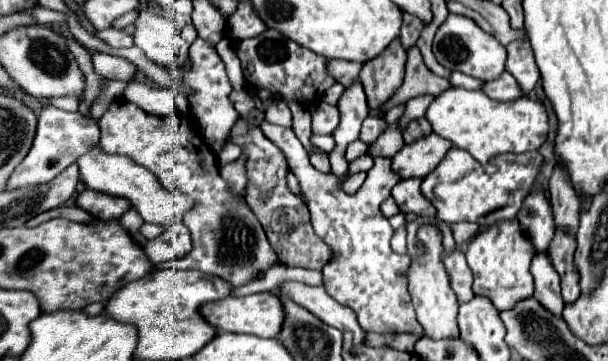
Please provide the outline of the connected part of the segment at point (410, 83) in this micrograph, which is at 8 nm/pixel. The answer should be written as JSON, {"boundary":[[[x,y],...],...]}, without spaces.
{"boundary":[[[411,47],[407,53],[407,65],[405,65],[405,81],[403,85],[397,89],[395,97],[383,107],[385,111],[389,111],[393,105],[409,101],[415,95],[421,93],[431,93],[431,95],[441,95],[445,89],[449,89],[451,83],[443,77],[433,75],[423,59],[421,59],[421,51],[417,47]]]}

